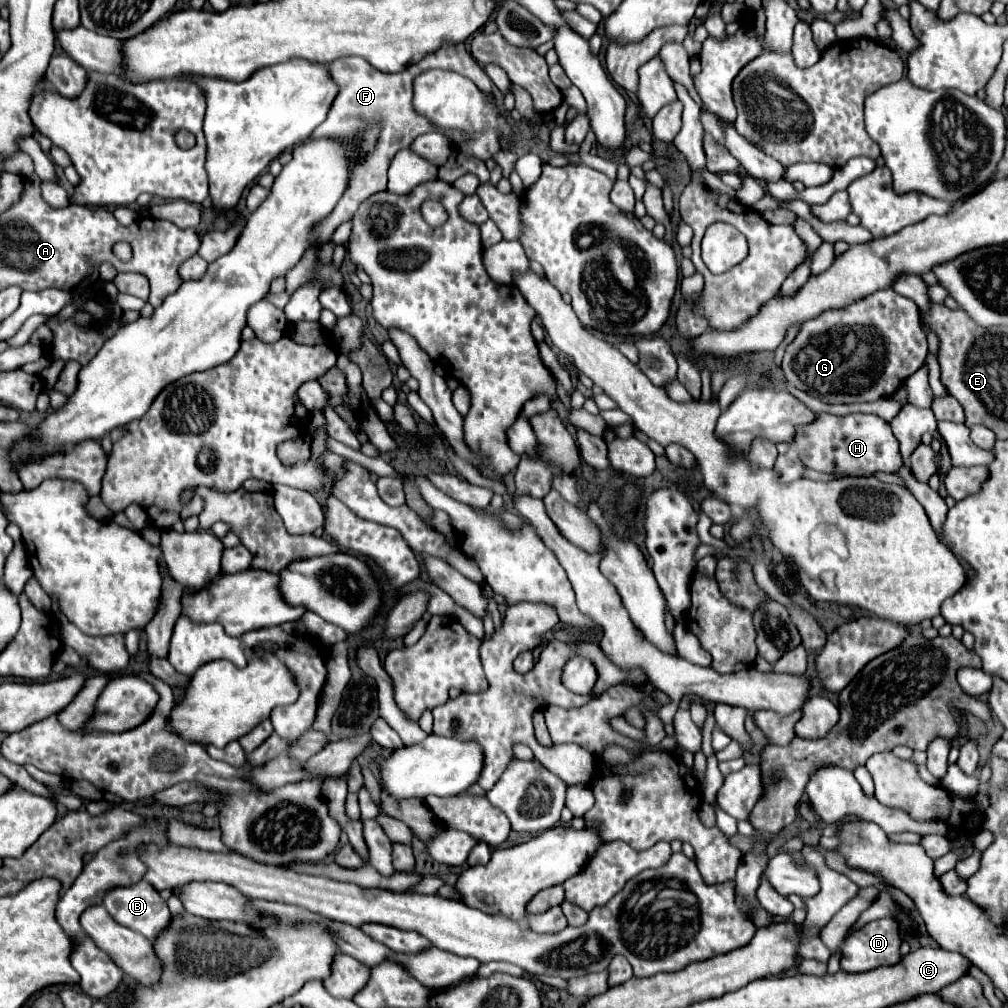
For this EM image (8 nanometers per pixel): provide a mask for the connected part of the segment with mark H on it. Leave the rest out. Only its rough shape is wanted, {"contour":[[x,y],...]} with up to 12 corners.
{"contour":[[821,413],[799,429],[803,465],[841,475],[895,473],[889,421]]}

